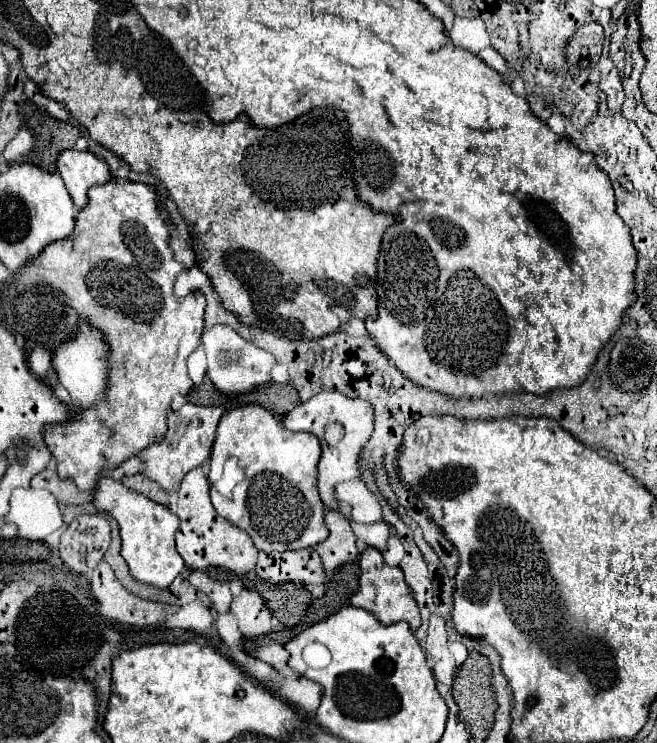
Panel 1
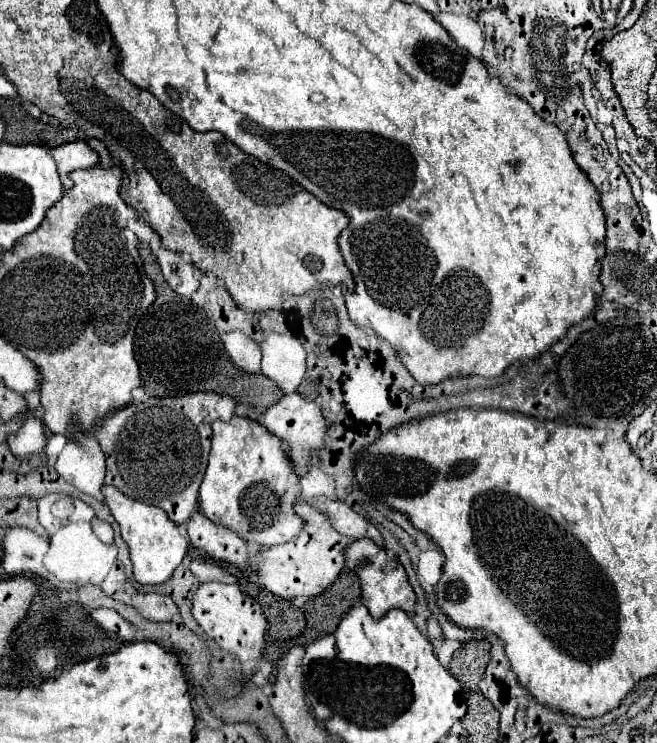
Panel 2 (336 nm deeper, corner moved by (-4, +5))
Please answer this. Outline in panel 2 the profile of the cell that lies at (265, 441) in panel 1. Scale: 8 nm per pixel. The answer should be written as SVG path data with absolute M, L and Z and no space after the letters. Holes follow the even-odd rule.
M234 415L230 421L218 419L216 423L212 423L212 451L204 473L204 481L198 491L198 507L210 521L228 527L244 541L256 543L260 547L282 545L294 539L302 529L302 519L292 509L298 495L300 477L294 473L290 459L280 449L280 439L276 435L268 433L256 421L238 415Z

